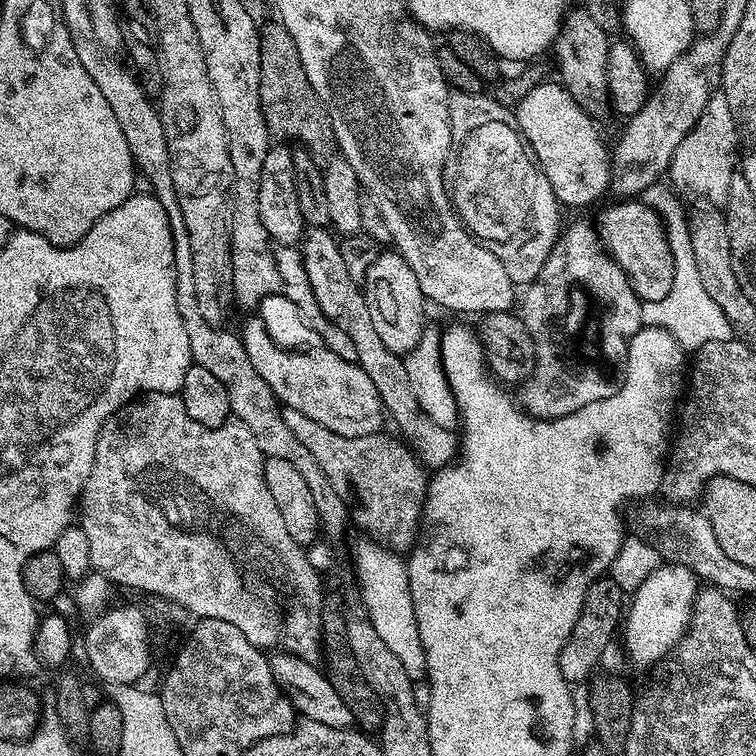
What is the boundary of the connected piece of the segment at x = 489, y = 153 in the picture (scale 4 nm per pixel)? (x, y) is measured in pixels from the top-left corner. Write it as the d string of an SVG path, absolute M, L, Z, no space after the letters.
M453 91L448 98L448 109L452 147L446 157L446 176L450 181L452 207L456 209L460 223L504 263L512 283L527 286L538 278L562 231L562 205L554 194L554 186L550 186L550 178L546 178L536 163L524 133L513 123L513 113L496 101L492 94Z

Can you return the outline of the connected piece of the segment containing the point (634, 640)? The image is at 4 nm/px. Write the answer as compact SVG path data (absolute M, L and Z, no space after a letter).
M661 563L654 574L631 593L630 603L623 613L622 636L624 632L624 648L629 658L636 664L651 665L664 651L675 647L677 640L688 631L697 595L696 573L682 564Z

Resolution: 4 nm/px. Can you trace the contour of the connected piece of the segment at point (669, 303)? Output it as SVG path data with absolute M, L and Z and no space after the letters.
M673 235L670 240L672 254L676 257L678 271L674 274L674 286L670 286L670 294L658 302L644 302L640 306L640 318L645 325L664 328L679 342L685 350L695 350L711 340L727 340L733 335L733 321L714 302L714 298L706 292L702 284L702 274L698 274L698 266L692 257L692 245L687 239Z

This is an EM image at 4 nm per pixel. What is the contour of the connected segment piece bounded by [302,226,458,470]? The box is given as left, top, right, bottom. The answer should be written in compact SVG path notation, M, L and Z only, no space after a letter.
M309 227L302 237L302 255L310 286L314 290L314 298L322 314L326 319L339 324L343 339L346 338L352 343L352 348L356 351L354 359L362 370L366 370L370 382L374 382L374 390L378 390L385 413L400 427L405 436L403 439L411 446L425 469L445 468L456 458L457 433L451 428L443 428L436 424L420 411L403 359L386 350L386 345L382 343L382 337L378 335L370 318L370 306L366 306L361 285L350 280L349 271L342 262L337 237L327 227Z

